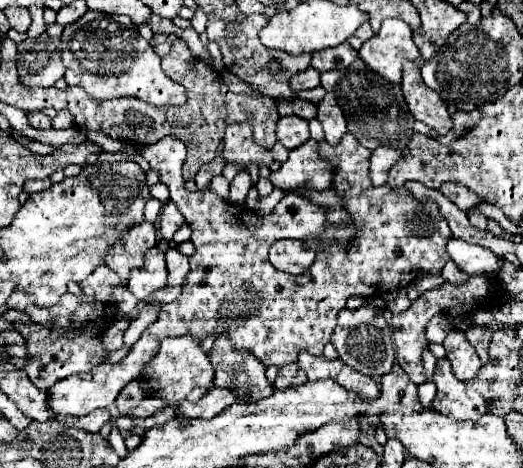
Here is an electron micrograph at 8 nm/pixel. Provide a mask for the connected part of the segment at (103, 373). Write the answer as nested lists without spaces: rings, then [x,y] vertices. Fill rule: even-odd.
[[[345,133],[337,145],[329,145],[327,141],[317,141],[317,145],[319,157],[333,165],[335,179],[331,189],[345,187],[345,193],[339,191],[339,195],[355,229],[355,237],[349,243],[325,243],[319,235],[325,233],[327,227],[327,209],[297,193],[285,193],[273,213],[257,215],[245,205],[227,203],[215,193],[187,191],[181,177],[187,149],[177,137],[163,137],[155,145],[141,149],[141,155],[149,161],[151,169],[159,173],[161,183],[169,187],[171,201],[193,229],[191,241],[195,255],[189,257],[191,269],[181,295],[171,305],[161,307],[159,319],[143,331],[119,363],[101,363],[93,367],[93,371],[61,379],[49,389],[51,409],[57,415],[87,415],[99,407],[113,405],[119,391],[129,381],[139,379],[143,367],[157,355],[161,341],[169,335],[179,337],[189,333],[197,343],[207,337],[217,339],[217,335],[229,335],[239,351],[257,355],[265,367],[283,367],[285,363],[297,363],[303,339],[309,339],[309,333],[317,333],[317,355],[323,353],[335,329],[337,313],[349,297],[373,297],[407,287],[417,275],[441,273],[449,261],[445,243],[453,235],[447,221],[439,215],[437,205],[433,201],[421,205],[403,187],[373,187],[369,181],[371,151],[351,133]],[[275,239],[313,241],[317,245],[313,265],[301,275],[277,271],[269,263],[269,245]]]

